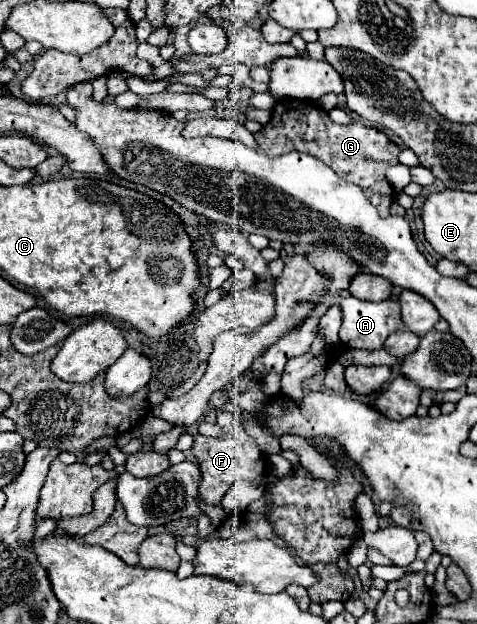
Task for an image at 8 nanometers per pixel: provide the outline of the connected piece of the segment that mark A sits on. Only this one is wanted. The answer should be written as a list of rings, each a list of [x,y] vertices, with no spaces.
[[[345,297],[345,299],[339,299],[339,307],[341,307],[341,317],[343,317],[339,339],[345,347],[375,351],[383,347],[385,339],[391,333],[405,329],[401,321],[401,307],[399,307],[399,301],[395,299],[385,299],[381,303],[369,303],[369,301],[361,301],[355,297]]]

